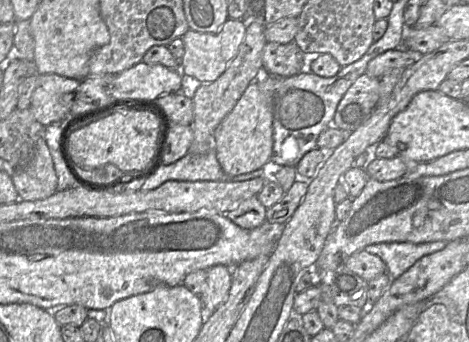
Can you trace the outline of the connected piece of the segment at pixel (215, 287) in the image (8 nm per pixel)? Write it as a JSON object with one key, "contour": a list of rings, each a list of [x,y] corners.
{"contour":[[[214,265],[207,269],[206,281],[200,299],[206,312],[213,312],[226,298],[232,277],[225,265]]]}

